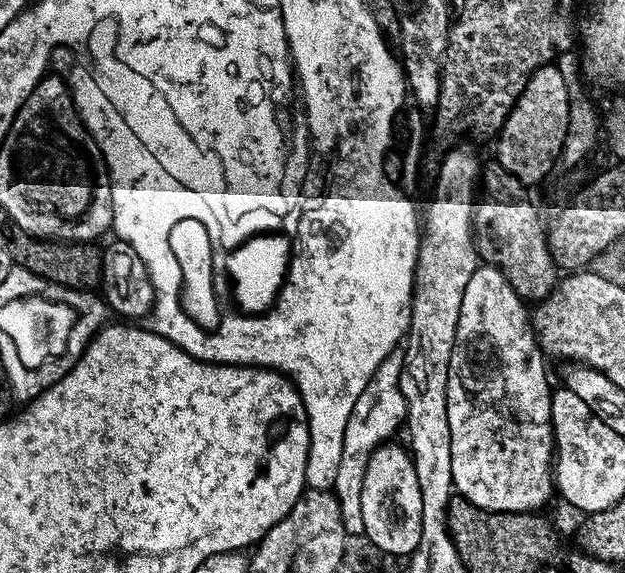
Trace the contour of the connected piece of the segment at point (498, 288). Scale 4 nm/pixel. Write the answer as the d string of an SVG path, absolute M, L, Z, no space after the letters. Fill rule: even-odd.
M477 266L474 277L462 293L462 313L458 313L458 333L454 333L454 353L450 353L450 373L446 385L446 417L450 425L450 473L455 494L470 501L475 507L487 511L531 511L535 512L551 495L554 495L554 432L552 430L553 384L548 384L548 371L544 368L546 356L540 350L540 341L532 330L530 311L525 300L506 281L499 267Z

